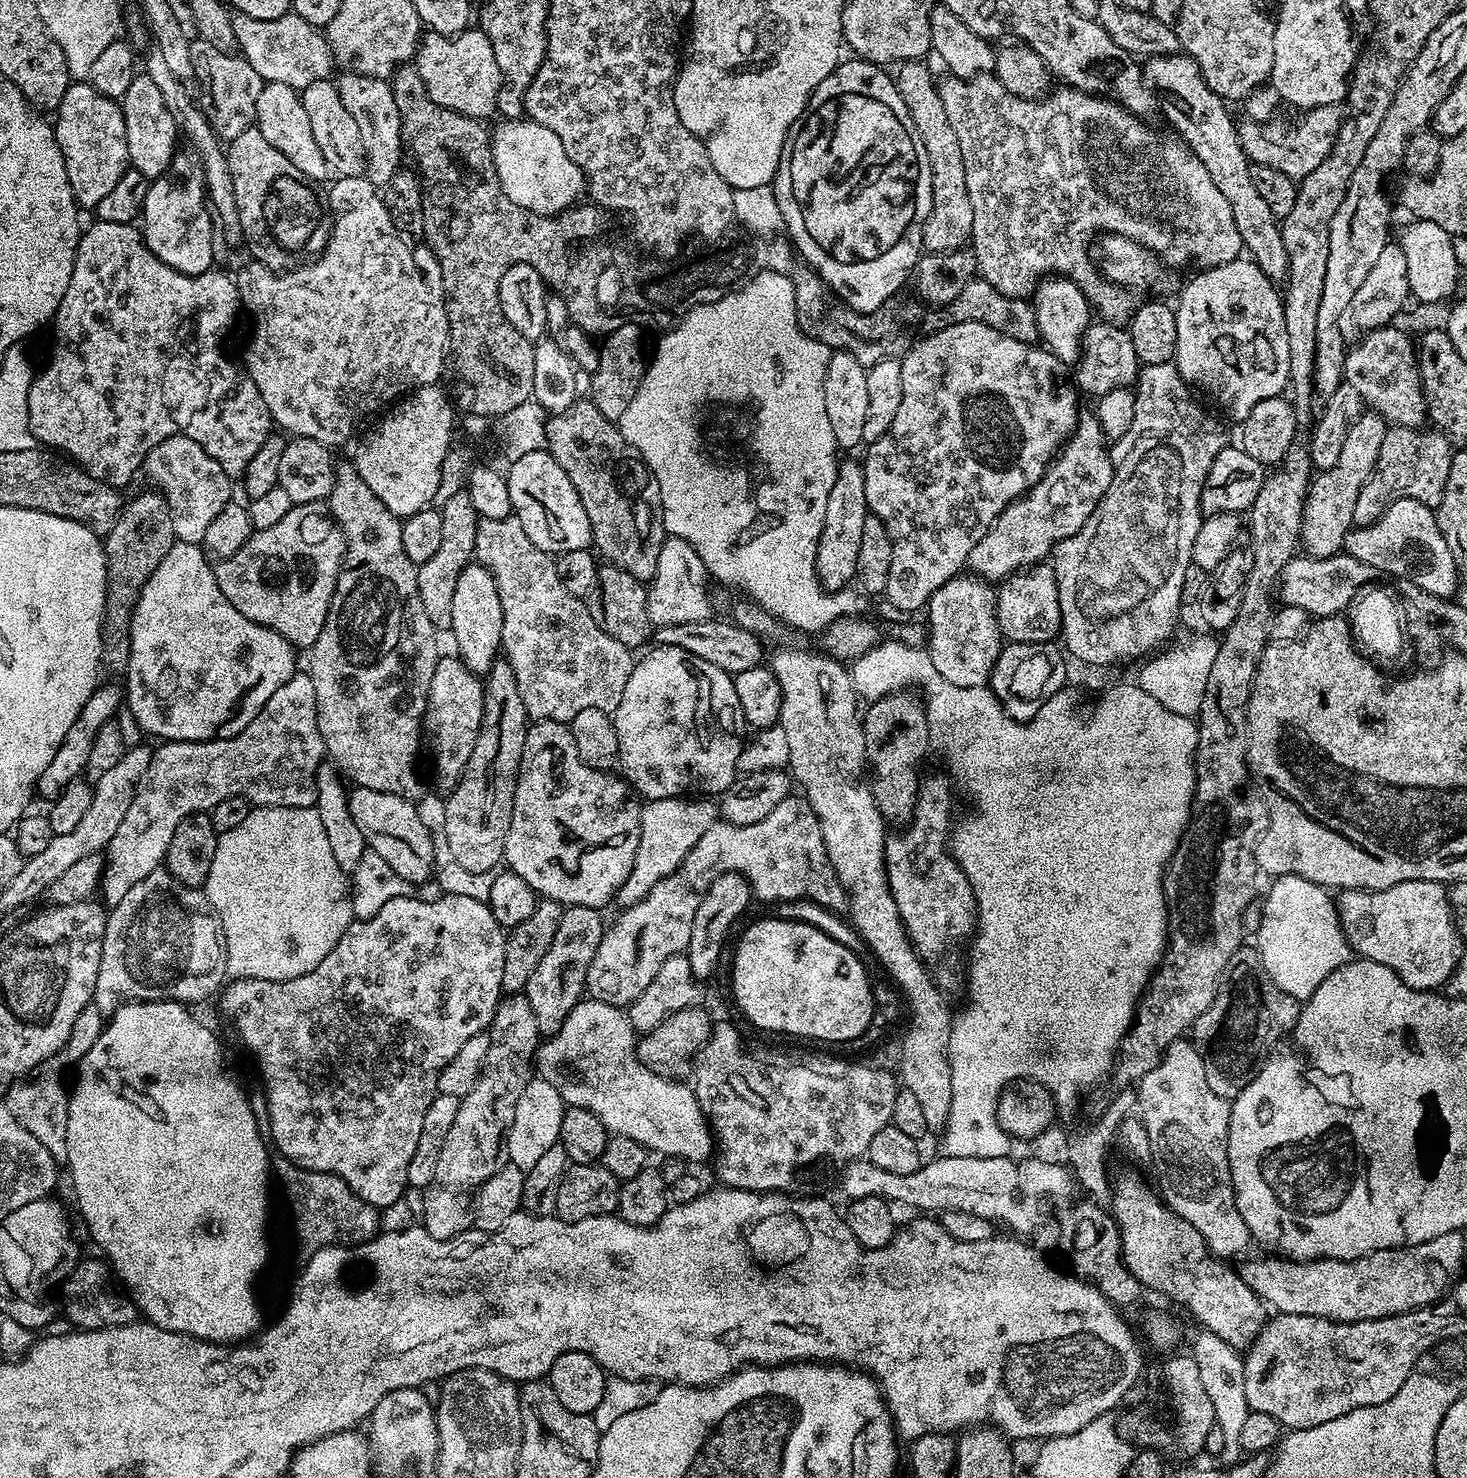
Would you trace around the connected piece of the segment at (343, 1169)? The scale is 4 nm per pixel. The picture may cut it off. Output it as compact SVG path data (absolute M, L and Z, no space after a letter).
M419 895L399 896L398 898L390 898L390 902L386 902L386 906L382 906L382 910L378 910L378 914L374 914L368 920L353 919L348 925L348 929L342 934L342 938L338 938L338 942L334 946L334 950L330 950L330 954L326 954L326 958L322 958L322 962L318 962L318 966L314 970L310 970L306 974L302 974L298 978L290 978L289 980L259 980L258 978L239 978L233 979L231 982L223 985L222 991L219 993L220 1008L224 1011L226 1019L232 1023L232 1028L236 1031L238 1039L244 1043L244 1048L250 1055L256 1059L256 1064L260 1067L260 1076L264 1079L264 1100L268 1103L268 1124L266 1120L266 1128L272 1131L271 1143L276 1143L275 1151L283 1156L286 1160L291 1160L293 1164L297 1164L300 1168L309 1168L315 1172L329 1172L334 1174L348 1184L352 1193L358 1198L365 1200L370 1206L374 1206L378 1210L385 1210L391 1204L396 1204L400 1200L400 1195L406 1192L408 1188L408 1171L410 1170L410 1158L414 1158L414 1149L418 1146L418 1133L422 1131L422 1117L426 1115L426 1106L430 1106L434 1089L436 1087L436 1075L443 1070L450 1062L450 1058L454 1058L454 1054L458 1054L458 1050L462 1050L465 1042L470 1042L470 1038L474 1038L478 1033L485 1031L488 1025L492 1023L496 1007L500 1004L502 993L502 958L504 957L504 941L506 939L505 929L501 928L499 922L494 918L494 914L488 908L487 903L476 901L474 898L440 895L436 900L426 900Z

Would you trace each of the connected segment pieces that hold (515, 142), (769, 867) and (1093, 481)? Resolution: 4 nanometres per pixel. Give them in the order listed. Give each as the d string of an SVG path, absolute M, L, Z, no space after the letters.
M527 118L501 119L499 123L496 129L491 129L490 143L498 182L506 198L539 216L555 217L569 211L577 203L575 200L580 192L582 196L585 191L586 181L584 172L566 154L566 150L562 150L558 134Z
M789 794L766 818L753 824L738 826L727 822L717 822L698 838L692 850L672 874L662 878L641 900L629 904L624 913L616 921L609 923L604 930L604 937L594 954L594 962L588 971L584 983L587 995L594 1000L601 1000L614 1007L623 1009L632 1004L650 982L654 982L654 974L662 970L662 962L671 956L679 956L690 942L690 926L694 926L694 914L698 914L698 906L710 890L714 878L723 872L739 872L748 882L748 887L760 900L813 900L824 908L841 908L846 904L844 887L834 874L834 866L830 866L830 858L826 854L826 842L822 842L822 830L814 810L807 800L796 794Z
M1081 415L1075 432L1064 441L1062 451L1048 465L1044 477L1020 499L1008 504L978 546L970 550L967 567L985 582L999 582L1011 572L1047 561L1056 544L1078 534L1086 526L1086 518L1102 502L1114 467L1114 456L1108 453L1108 447L1109 441L1096 415Z

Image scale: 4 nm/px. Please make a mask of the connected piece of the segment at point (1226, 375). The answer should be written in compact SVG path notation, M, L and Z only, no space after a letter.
M1237 258L1226 264L1218 264L1215 268L1200 270L1200 273L1185 286L1184 293L1180 296L1180 305L1177 303L1174 311L1176 313L1176 354L1174 363L1178 374L1188 385L1195 386L1197 389L1200 387L1202 391L1209 392L1236 419L1236 422L1243 422L1250 414L1250 410L1254 410L1254 406L1258 406L1258 402L1266 402L1266 398L1274 398L1281 395L1289 387L1290 350L1286 346L1286 334L1284 333L1282 296L1278 291L1277 285L1266 278L1266 274L1256 265L1255 260L1251 258Z

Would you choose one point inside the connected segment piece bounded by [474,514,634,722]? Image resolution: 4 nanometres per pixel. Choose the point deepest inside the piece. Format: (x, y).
(563, 662)

